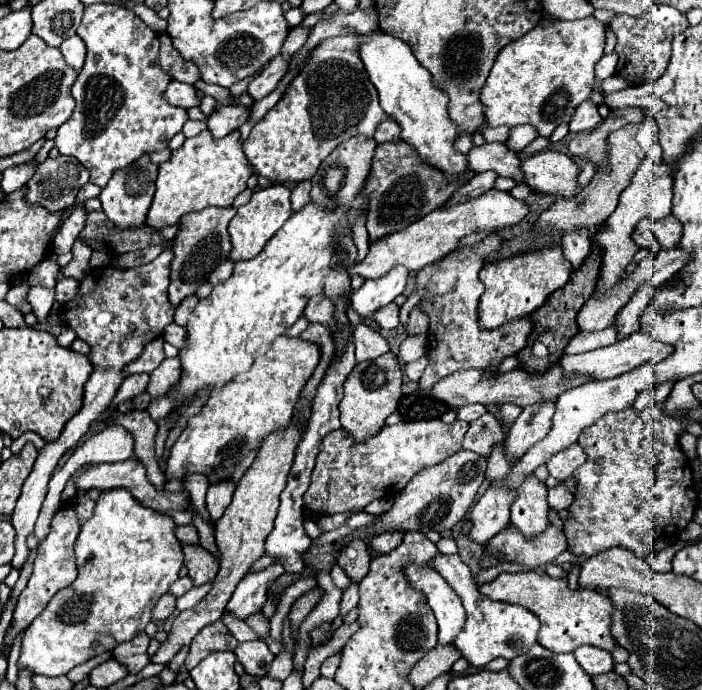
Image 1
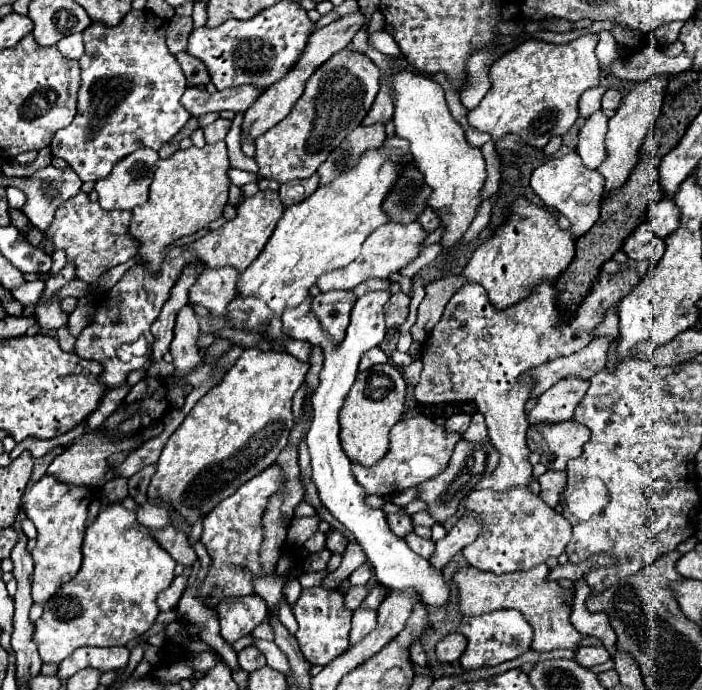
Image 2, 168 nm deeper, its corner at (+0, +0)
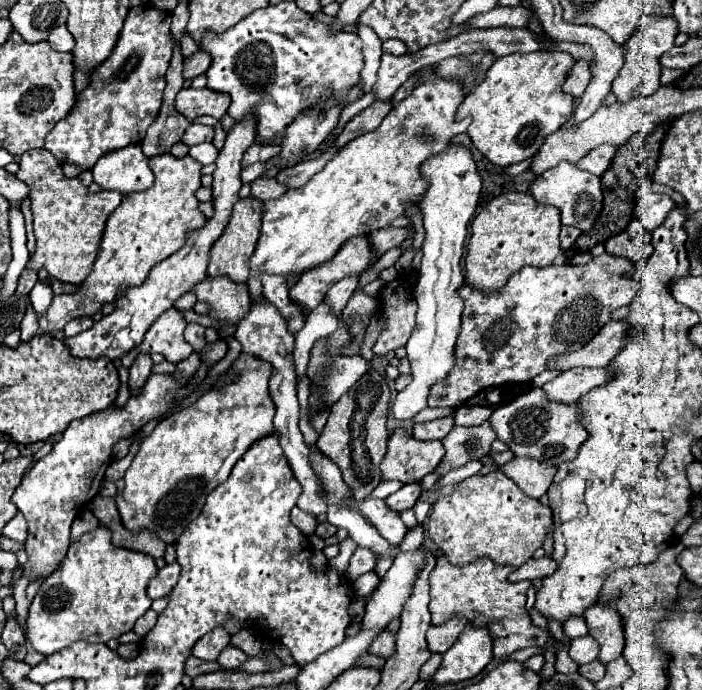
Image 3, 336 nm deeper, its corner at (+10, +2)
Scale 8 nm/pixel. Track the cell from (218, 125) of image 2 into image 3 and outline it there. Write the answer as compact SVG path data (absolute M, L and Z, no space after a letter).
M189 124L189 128L185 130L185 134L183 134L181 140L183 140L187 146L193 146L193 144L201 144L201 142L213 142L213 136L215 136L213 126Z

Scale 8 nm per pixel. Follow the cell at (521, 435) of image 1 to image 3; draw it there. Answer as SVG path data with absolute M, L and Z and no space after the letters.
M573 368L561 372L543 386L547 398L557 404L575 404L581 394L605 384L609 372L605 368Z

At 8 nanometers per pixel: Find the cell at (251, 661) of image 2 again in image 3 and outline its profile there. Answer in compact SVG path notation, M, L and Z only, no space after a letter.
M227 646L219 654L219 658L217 658L217 662L221 664L221 668L227 668L227 670L235 670L235 668L243 666L247 660L249 660L249 656L243 650L235 648L235 646Z

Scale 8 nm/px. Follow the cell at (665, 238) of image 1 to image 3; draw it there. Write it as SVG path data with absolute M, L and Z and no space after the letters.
M635 193L635 214L634 218L641 220L641 224L653 232L669 214L669 210L675 206L675 202L665 196L665 194L645 194L645 196Z

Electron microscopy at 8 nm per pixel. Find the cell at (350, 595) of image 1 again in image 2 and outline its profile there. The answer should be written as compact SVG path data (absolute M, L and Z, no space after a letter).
M365 562L365 564L361 564L361 566L349 576L349 582L351 582L351 584L367 584L369 578L371 578L371 566Z

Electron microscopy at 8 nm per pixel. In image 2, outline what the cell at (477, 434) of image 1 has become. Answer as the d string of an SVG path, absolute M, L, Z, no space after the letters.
M481 412L471 416L471 426L463 434L463 438L467 438L469 442L481 442L483 438L487 438L487 424L485 424L485 418Z

